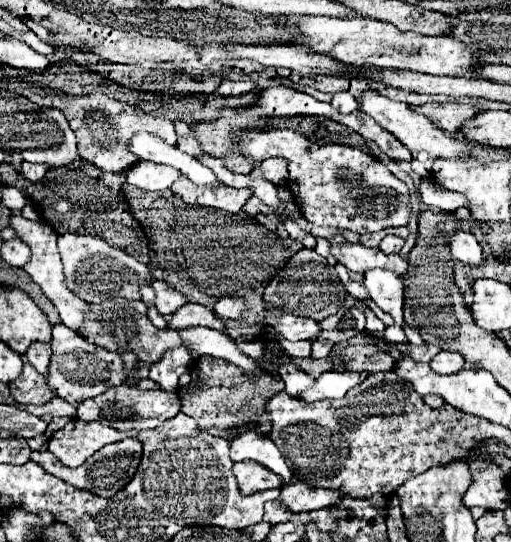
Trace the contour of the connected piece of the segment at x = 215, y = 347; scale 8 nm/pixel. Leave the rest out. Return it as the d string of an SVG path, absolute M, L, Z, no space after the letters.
M192 326L192 328L178 330L178 332L182 336L184 346L192 346L192 352L196 356L218 356L218 358L230 360L232 364L244 368L246 372L258 370L254 360L248 358L246 354L242 354L238 344L234 342L234 338L230 338L224 332L218 332L218 330L212 330L206 326Z

